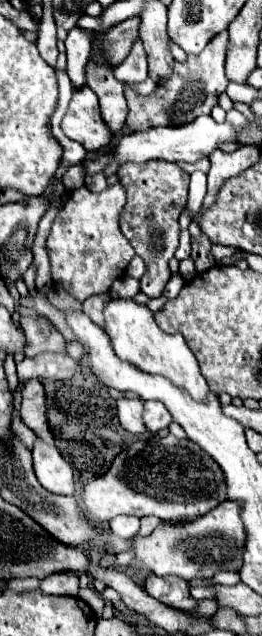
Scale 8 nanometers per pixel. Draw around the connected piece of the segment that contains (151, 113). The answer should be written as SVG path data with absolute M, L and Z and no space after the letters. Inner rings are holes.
M220 32L216 38L212 38L212 42L208 42L208 46L200 52L200 54L188 54L188 58L184 62L174 62L172 66L172 74L164 80L158 82L156 90L150 96L142 96L134 90L132 84L126 84L126 100L128 100L128 120L126 126L130 132L142 132L148 130L152 126L184 126L192 120L196 120L202 114L210 114L210 110L218 104L218 96L226 90L228 80L224 74L224 58L226 58L226 44L228 44L228 32Z

